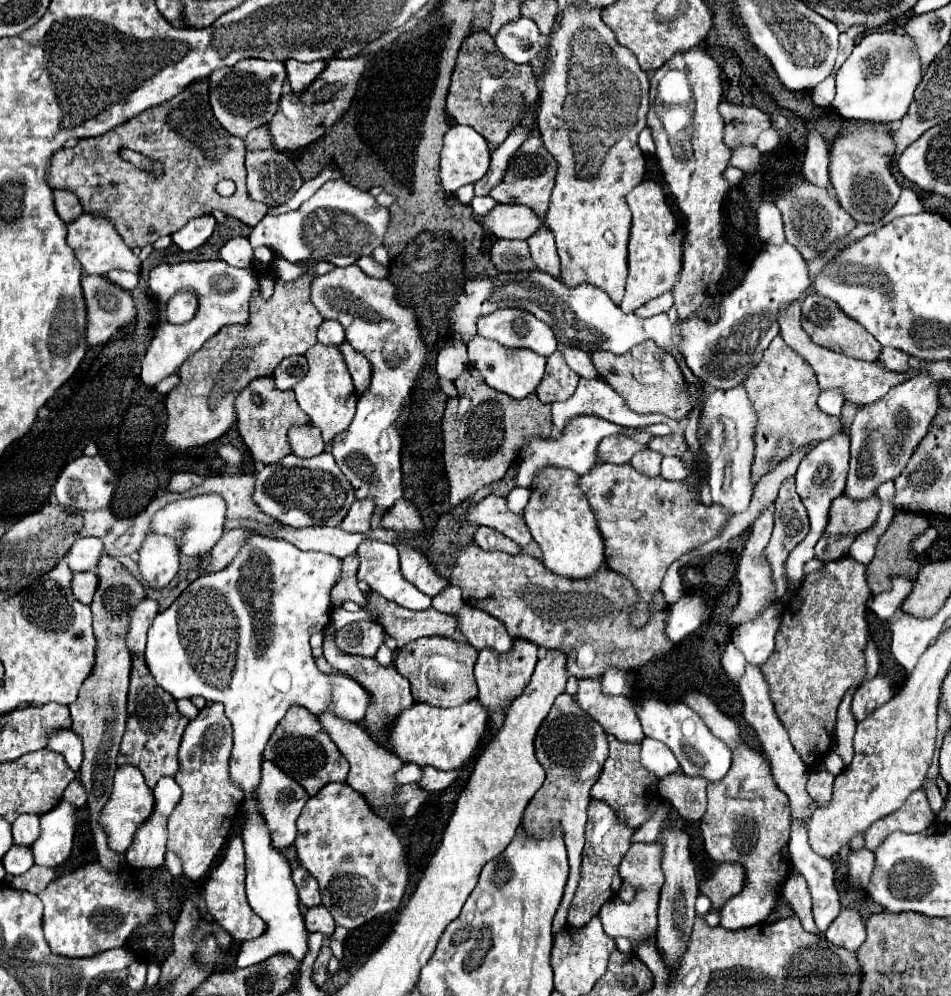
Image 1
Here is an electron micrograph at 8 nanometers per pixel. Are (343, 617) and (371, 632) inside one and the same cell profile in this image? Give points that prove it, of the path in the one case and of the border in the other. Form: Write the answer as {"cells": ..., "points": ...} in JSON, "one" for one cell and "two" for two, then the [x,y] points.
{"cells":"two","points":[[337,631],[339,631],[341,627],[345,627],[345,625],[348,625],[348,623],[355,623],[355,621],[370,621],[370,623],[377,623]]}

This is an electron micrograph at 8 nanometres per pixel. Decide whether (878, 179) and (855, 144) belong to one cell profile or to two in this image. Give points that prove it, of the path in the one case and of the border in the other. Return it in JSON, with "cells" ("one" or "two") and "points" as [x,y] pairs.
{"cells":"one","points":[[879,173]]}

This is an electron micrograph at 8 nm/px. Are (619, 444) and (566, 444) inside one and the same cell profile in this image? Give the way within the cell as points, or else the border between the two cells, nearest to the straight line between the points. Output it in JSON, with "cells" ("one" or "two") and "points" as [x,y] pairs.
{"cells":"two","points":[[597,464],[597,451],[599,443],[605,437],[610,437],[611,435],[616,434],[626,434],[628,432]]}

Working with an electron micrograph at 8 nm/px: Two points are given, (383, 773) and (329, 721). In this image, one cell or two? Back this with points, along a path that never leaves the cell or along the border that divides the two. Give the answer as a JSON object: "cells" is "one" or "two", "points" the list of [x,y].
{"cells":"one","points":[[374,764]]}

